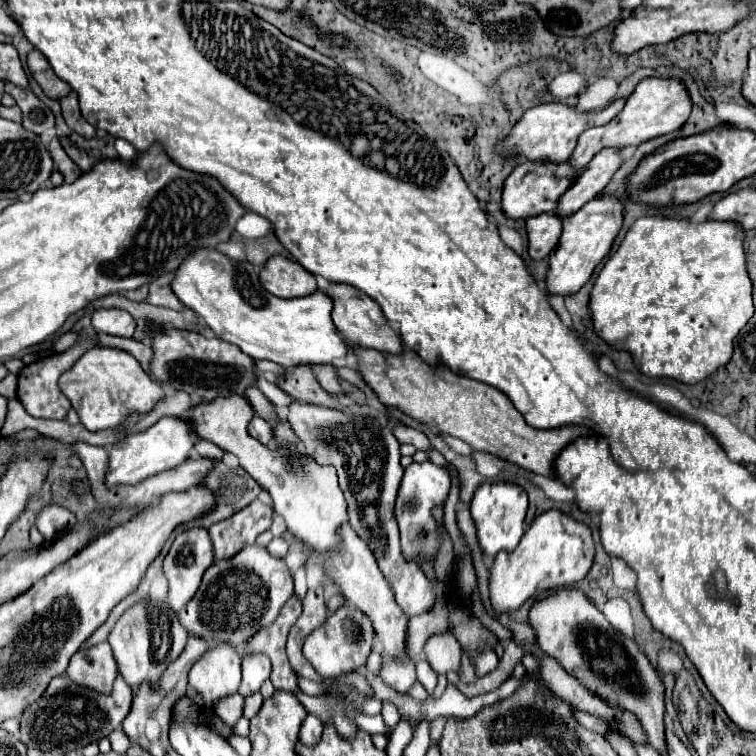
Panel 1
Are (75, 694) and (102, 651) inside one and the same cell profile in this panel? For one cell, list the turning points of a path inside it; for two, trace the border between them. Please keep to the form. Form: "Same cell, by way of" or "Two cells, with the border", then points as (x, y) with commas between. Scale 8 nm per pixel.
Two cells, with the border (67, 676), (77, 685), (92, 689), (94, 692), (107, 694), (111, 692), (115, 677), (119, 673)

